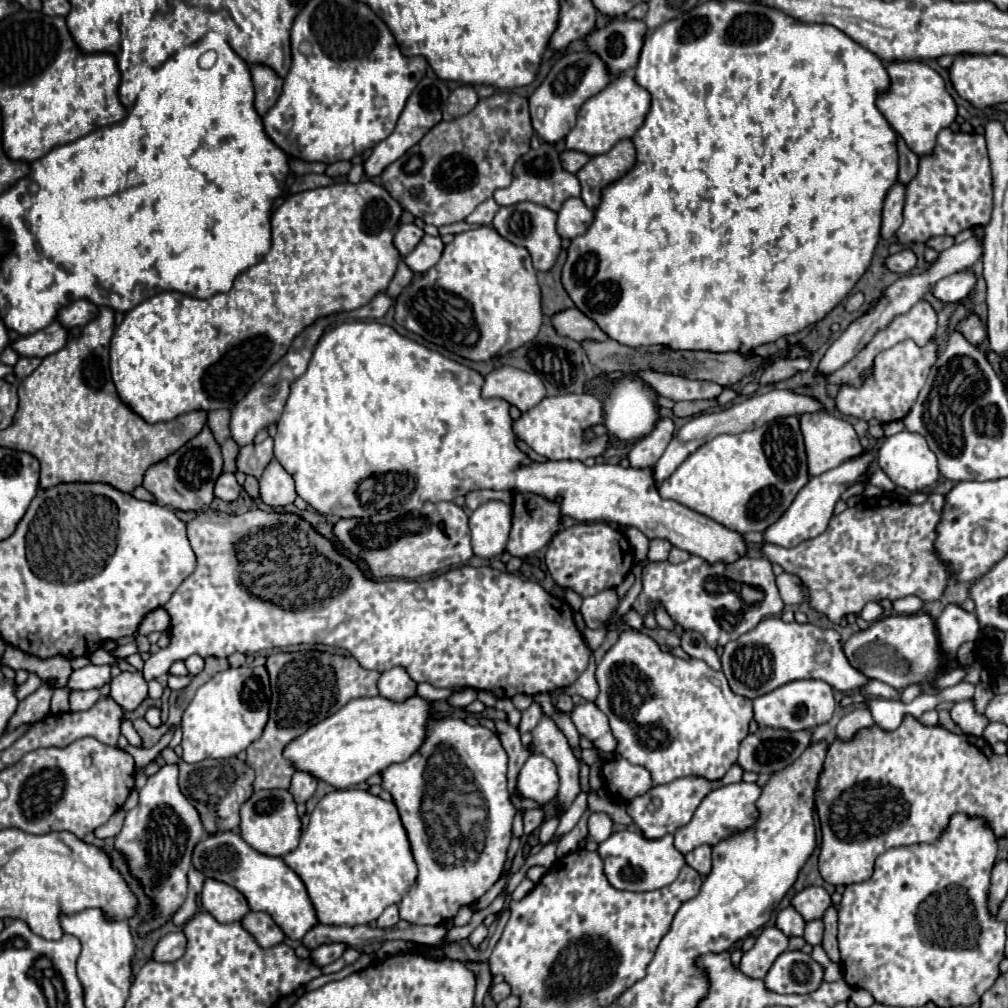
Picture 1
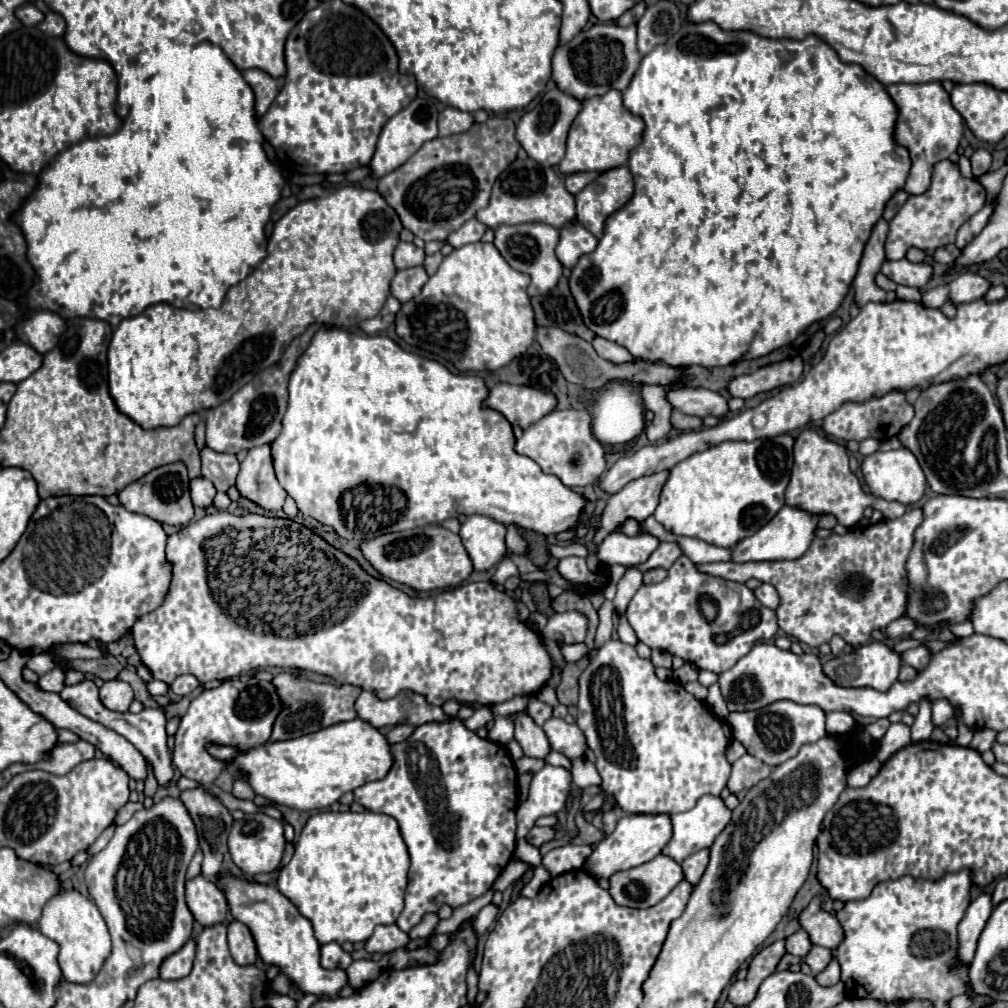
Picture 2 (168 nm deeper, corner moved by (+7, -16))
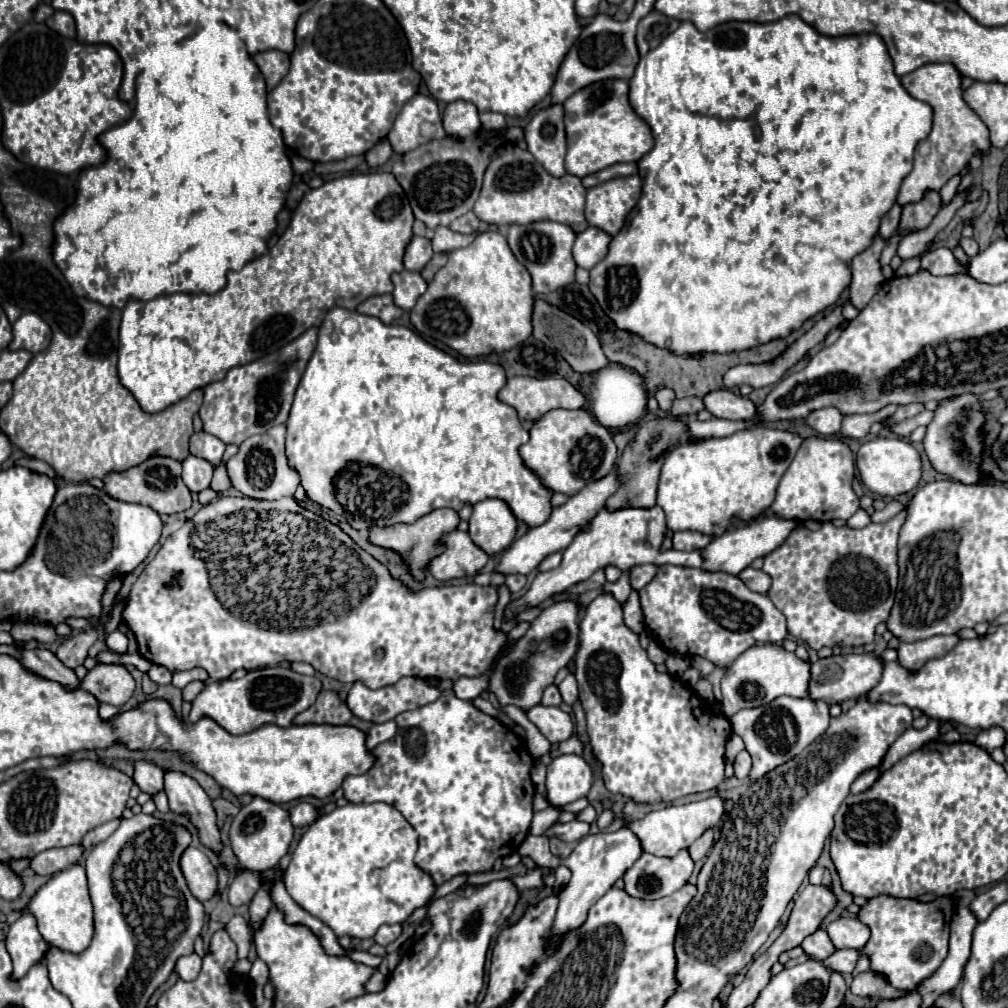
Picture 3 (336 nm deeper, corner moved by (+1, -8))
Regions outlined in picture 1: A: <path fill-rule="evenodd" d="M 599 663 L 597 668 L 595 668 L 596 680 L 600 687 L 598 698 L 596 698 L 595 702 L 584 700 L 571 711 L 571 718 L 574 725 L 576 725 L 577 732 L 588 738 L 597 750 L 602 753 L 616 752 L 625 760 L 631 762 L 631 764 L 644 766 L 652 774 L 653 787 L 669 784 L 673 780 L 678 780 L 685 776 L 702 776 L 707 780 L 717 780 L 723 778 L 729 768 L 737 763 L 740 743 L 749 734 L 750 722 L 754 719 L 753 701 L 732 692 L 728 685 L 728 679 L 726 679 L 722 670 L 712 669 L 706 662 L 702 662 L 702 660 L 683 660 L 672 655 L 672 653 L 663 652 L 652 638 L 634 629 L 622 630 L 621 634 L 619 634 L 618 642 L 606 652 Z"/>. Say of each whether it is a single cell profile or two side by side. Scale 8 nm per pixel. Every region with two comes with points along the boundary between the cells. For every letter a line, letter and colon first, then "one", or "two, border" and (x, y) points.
A: two, border (595, 702), (595, 705), (608, 718), (611, 733), (616, 740), (615, 751)

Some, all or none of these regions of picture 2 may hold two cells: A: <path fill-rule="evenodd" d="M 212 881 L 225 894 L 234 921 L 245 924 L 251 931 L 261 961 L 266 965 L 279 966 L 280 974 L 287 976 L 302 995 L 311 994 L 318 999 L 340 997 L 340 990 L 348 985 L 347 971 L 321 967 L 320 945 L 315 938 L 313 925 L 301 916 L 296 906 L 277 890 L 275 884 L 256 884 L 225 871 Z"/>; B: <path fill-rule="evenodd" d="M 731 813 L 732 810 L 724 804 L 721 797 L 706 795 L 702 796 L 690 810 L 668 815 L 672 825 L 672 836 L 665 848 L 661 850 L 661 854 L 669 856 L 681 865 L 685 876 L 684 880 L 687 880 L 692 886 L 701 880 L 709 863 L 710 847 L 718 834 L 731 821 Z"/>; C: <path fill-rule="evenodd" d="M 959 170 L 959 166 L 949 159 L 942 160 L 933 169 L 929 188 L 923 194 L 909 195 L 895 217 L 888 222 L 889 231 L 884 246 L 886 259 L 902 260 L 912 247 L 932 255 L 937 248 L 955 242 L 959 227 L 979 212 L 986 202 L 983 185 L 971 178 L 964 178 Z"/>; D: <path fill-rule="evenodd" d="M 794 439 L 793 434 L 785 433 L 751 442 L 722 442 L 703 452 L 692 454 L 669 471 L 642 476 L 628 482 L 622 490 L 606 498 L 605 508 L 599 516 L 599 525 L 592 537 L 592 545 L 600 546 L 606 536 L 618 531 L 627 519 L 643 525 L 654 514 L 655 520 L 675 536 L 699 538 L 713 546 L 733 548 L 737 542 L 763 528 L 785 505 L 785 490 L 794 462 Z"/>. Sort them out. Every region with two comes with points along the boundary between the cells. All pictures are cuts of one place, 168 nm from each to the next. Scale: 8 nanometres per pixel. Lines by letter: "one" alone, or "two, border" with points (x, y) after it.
A: one
B: two, border (709, 848), (702, 847), (691, 853), (680, 864)
C: one
D: two, border (668, 471), (666, 480), (660, 490), (654, 513)

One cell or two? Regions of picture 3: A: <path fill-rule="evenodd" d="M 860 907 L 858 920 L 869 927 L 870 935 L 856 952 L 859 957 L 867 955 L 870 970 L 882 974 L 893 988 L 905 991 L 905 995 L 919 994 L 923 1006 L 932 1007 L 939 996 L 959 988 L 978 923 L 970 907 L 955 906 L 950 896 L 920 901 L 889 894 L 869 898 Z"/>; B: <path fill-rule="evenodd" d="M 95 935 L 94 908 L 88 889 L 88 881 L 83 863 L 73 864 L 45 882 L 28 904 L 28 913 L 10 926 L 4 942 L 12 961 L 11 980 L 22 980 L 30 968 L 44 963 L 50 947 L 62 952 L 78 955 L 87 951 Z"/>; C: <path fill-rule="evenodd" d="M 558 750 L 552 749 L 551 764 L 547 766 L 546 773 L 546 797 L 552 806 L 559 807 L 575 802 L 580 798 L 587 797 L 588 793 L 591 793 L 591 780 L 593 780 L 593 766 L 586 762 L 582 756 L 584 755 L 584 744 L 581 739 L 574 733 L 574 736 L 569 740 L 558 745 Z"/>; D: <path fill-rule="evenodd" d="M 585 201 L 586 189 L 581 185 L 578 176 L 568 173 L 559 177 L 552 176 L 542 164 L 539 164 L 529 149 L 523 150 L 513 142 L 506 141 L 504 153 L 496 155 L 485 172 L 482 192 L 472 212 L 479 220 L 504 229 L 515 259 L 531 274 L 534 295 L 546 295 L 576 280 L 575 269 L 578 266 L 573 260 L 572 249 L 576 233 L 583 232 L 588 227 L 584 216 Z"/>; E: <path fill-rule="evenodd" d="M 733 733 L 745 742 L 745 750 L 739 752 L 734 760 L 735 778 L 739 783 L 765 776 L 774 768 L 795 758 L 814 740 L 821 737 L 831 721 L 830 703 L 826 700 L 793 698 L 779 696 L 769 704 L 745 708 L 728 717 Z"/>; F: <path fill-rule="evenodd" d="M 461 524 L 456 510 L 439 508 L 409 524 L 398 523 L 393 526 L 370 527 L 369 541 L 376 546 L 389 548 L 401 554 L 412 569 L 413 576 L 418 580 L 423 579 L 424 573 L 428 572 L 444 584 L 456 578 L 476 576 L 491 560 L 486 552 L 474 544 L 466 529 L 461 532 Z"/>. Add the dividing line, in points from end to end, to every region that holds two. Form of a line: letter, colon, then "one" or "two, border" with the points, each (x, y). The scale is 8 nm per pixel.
A: two, border (955, 906), (949, 920), (945, 956), (929, 975), (905, 992)
B: two, border (28, 913), (36, 919), (40, 935), (50, 946)
C: two, border (581, 756), (576, 753), (561, 753), (553, 757)
D: two, border (504, 229), (510, 223), (523, 224), (539, 219), (553, 219), (568, 225), (575, 233)
E: two, border (746, 748), (752, 760), (749, 772), (750, 778)
F: two, border (459, 527), (439, 537), (439, 544), (443, 548), (426, 564), (427, 571)

